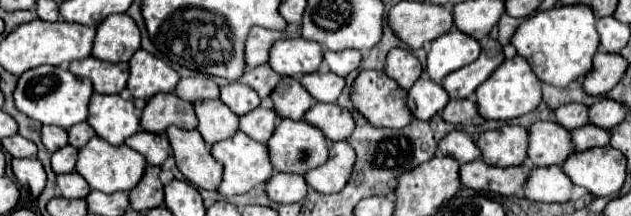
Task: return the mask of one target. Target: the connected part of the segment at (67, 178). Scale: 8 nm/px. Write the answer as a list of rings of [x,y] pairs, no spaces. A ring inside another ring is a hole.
[[[69,172],[69,174],[59,174],[57,176],[57,188],[61,190],[63,198],[85,198],[85,194],[91,192],[89,184],[77,174],[77,172]]]

